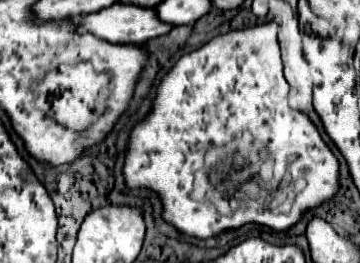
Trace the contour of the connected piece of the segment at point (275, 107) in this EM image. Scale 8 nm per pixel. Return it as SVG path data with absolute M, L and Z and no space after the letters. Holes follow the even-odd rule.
M274 21L222 33L200 49L184 53L174 63L158 85L150 113L132 125L122 167L126 189L146 187L156 193L162 201L162 219L178 233L210 239L248 223L266 225L282 233L294 227L306 211L336 197L340 163L322 141L312 119L288 105L290 85L284 79L282 65L278 65L282 63L278 53ZM282 203L288 205L286 213L282 213Z

